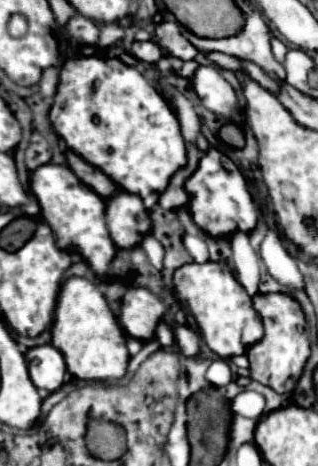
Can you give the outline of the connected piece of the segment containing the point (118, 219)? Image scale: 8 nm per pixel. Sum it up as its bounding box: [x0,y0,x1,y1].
[105,189,151,249]

